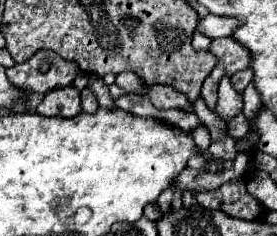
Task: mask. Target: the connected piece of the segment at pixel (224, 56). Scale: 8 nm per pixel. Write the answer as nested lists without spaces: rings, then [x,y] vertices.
[[[231,37],[211,41],[209,51],[217,57],[217,65],[211,71],[211,75],[207,77],[207,85],[203,85],[203,99],[205,99],[207,107],[213,109],[217,103],[217,85],[219,85],[221,77],[247,69],[251,55],[247,49],[243,49],[243,45],[239,45]]]

